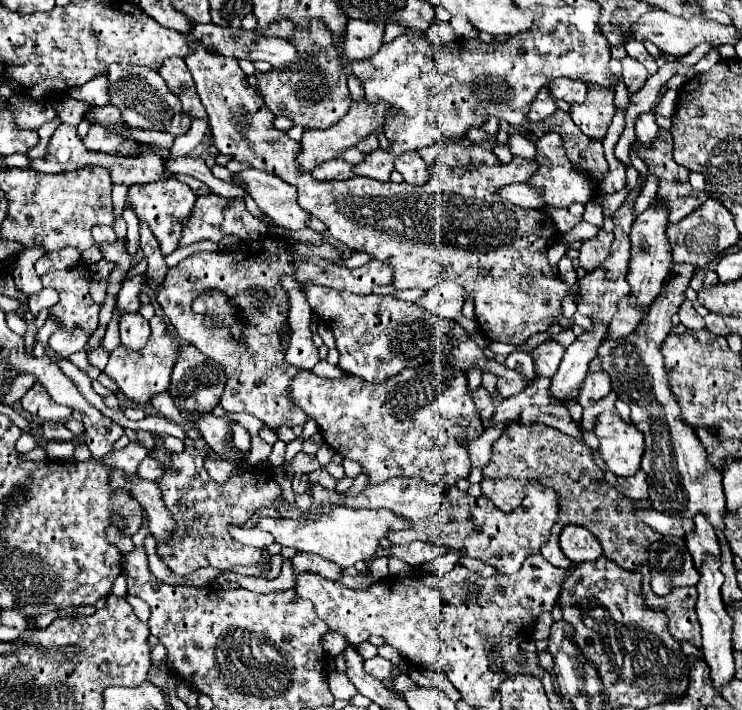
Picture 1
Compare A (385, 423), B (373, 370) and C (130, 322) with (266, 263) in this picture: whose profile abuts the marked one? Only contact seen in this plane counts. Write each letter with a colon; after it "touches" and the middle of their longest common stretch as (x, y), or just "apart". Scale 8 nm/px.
A: touches (293, 401)
B: touches (337, 289)
C: apart

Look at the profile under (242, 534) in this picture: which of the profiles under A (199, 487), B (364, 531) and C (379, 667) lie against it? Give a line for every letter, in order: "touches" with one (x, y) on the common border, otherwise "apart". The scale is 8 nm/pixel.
A: touches (239, 541)
B: touches (267, 532)
C: apart

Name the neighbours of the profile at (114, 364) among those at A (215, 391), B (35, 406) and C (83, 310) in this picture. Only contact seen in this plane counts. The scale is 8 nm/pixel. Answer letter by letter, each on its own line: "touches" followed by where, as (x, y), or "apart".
A: touches (173, 366)
B: apart
C: apart

